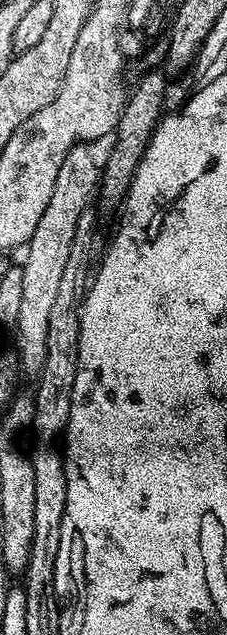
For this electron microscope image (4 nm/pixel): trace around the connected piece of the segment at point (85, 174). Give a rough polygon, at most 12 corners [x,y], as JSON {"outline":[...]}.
{"outline":[[85,143],[68,150],[25,245],[18,356],[45,364],[76,222],[99,185]]}

